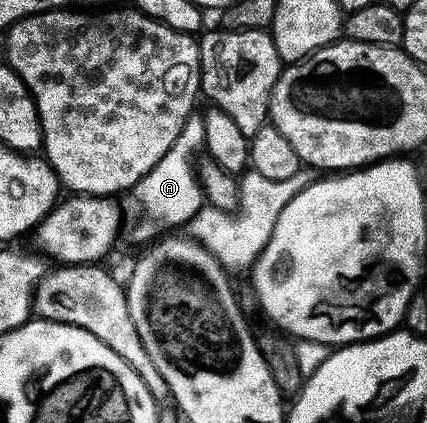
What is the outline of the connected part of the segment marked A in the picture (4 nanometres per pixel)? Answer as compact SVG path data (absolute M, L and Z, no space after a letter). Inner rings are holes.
M194 112L186 120L182 127L181 134L166 152L161 161L143 175L129 190L129 197L148 215L140 218L130 232L124 233L123 240L133 246L147 246L154 243L165 230L169 230L181 224L190 223L197 213L204 207L205 197L199 185L199 180L193 164L189 162L198 149L204 147L204 122L200 113Z

